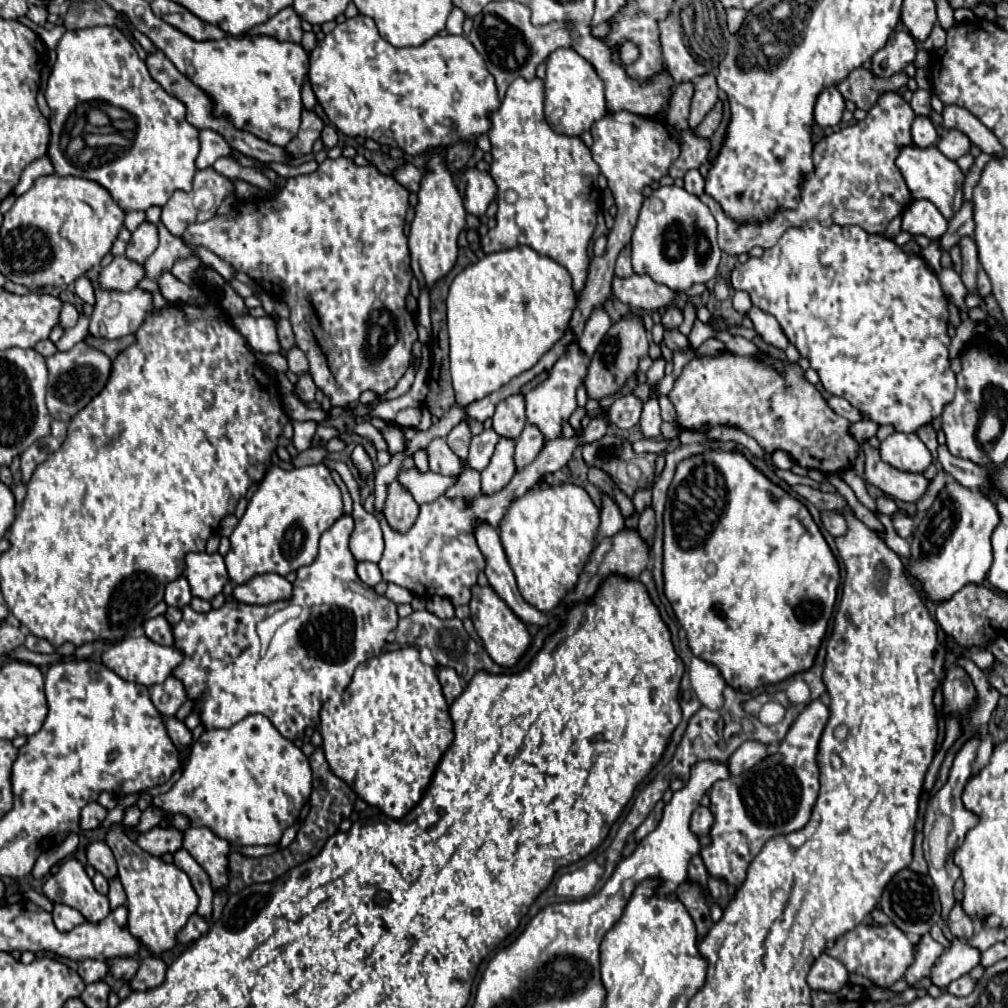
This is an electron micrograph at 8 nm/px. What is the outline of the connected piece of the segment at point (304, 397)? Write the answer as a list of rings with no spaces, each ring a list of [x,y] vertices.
[[[301,375],[301,377],[299,377],[299,383],[297,383],[297,387],[295,387],[295,393],[297,393],[297,397],[299,397],[303,403],[315,401],[317,387],[315,387],[311,375]]]

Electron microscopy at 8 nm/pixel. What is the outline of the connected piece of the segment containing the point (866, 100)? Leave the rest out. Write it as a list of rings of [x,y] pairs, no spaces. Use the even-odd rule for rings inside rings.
[[[859,67],[851,71],[851,75],[837,85],[837,89],[847,101],[853,101],[859,109],[869,111],[881,93],[899,91],[899,87],[907,85],[907,81],[909,77],[905,73],[893,75],[891,79],[877,79],[867,67]]]

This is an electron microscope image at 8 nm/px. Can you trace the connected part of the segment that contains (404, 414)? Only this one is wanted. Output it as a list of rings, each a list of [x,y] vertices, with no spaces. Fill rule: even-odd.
[[[415,407],[415,409],[401,409],[399,413],[397,413],[397,419],[395,419],[395,423],[399,425],[399,427],[413,427],[413,429],[417,429],[421,422],[421,409],[419,407]]]

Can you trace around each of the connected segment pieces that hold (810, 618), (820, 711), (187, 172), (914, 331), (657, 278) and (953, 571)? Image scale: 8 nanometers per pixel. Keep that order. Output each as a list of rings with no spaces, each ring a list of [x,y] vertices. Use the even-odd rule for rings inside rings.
[[[705,449],[699,455],[691,455],[683,459],[675,477],[669,485],[669,497],[665,505],[665,535],[663,535],[663,579],[665,579],[665,597],[669,599],[679,625],[687,633],[691,653],[707,663],[713,663],[727,685],[737,691],[753,691],[759,685],[779,683],[787,677],[807,671],[817,655],[817,649],[825,637],[827,625],[831,621],[836,606],[837,587],[839,587],[839,563],[829,549],[825,537],[809,515],[807,507],[791,497],[785,489],[775,485],[763,471],[759,471],[741,451],[723,451],[723,449]]]
[[[819,699],[811,701],[799,713],[795,723],[787,731],[785,739],[779,743],[777,753],[767,755],[759,765],[751,767],[749,771],[743,771],[741,775],[733,775],[725,781],[717,781],[711,787],[709,809],[715,817],[715,823],[709,831],[711,843],[701,849],[701,859],[703,859],[711,877],[723,879],[727,885],[739,889],[739,885],[743,885],[743,881],[747,879],[747,869],[749,869],[751,861],[759,855],[759,849],[763,849],[763,845],[771,837],[787,835],[787,833],[799,831],[799,829],[803,829],[803,825],[807,825],[807,821],[811,817],[811,809],[815,807],[815,797],[819,795],[817,753],[819,753],[819,739],[821,739],[825,725],[827,725],[827,719],[829,719],[829,709],[825,707],[825,703],[821,703]]]
[[[89,27],[89,29],[65,31],[65,33],[63,33],[63,37],[61,37],[59,43],[57,43],[57,61],[55,61],[55,65],[53,65],[53,73],[51,73],[49,85],[47,85],[47,89],[45,89],[45,99],[47,99],[47,105],[49,105],[49,109],[51,109],[51,141],[49,141],[49,153],[47,153],[47,155],[49,155],[49,159],[51,159],[51,163],[53,163],[57,175],[61,175],[61,177],[73,175],[73,177],[83,177],[83,179],[89,179],[89,181],[99,183],[101,187],[105,187],[105,189],[109,191],[109,195],[113,197],[113,201],[115,201],[125,213],[129,213],[129,211],[147,211],[149,207],[155,207],[155,205],[157,205],[157,207],[163,207],[163,205],[167,203],[167,199],[169,199],[175,191],[185,191],[185,193],[191,191],[193,175],[195,175],[195,171],[197,171],[195,159],[197,159],[197,155],[199,155],[199,137],[197,137],[199,131],[197,131],[193,125],[187,123],[187,119],[185,119],[185,105],[183,105],[177,97],[169,95],[169,93],[149,75],[147,65],[145,65],[145,61],[139,59],[137,49],[133,47],[133,43],[131,43],[121,31],[117,31],[115,27]],[[95,101],[121,107],[121,109],[125,109],[129,115],[135,117],[137,123],[135,123],[133,127],[129,125],[129,129],[131,129],[129,137],[125,137],[123,133],[117,133],[117,137],[119,137],[121,141],[113,141],[113,145],[89,147],[89,145],[85,143],[85,139],[83,139],[83,133],[75,133],[75,131],[83,131],[81,127],[77,127],[77,125],[79,125],[79,121],[77,121],[77,119],[79,119],[79,117],[77,117],[77,109],[79,109],[81,105],[85,105],[85,103],[95,103]]]
[[[815,225],[813,229],[787,229],[783,237],[777,241],[775,247],[765,249],[761,257],[751,257],[747,263],[737,265],[731,273],[731,287],[735,291],[745,291],[751,297],[751,303],[759,307],[761,311],[777,317],[783,333],[787,335],[789,343],[797,347],[801,357],[805,357],[811,365],[811,369],[817,371],[821,385],[827,393],[833,393],[837,397],[847,399],[861,415],[863,419],[871,419],[877,425],[893,425],[895,431],[901,433],[917,433],[923,425],[929,425],[935,417],[939,417],[955,397],[955,373],[951,371],[949,361],[949,345],[951,337],[947,333],[947,297],[939,285],[937,275],[927,267],[921,255],[909,255],[903,249],[899,249],[891,239],[883,235],[871,235],[863,231],[861,227],[849,225]]]
[[[671,185],[671,187],[659,187],[657,191],[653,191],[651,197],[643,201],[631,239],[631,261],[633,261],[633,271],[637,275],[649,275],[655,283],[669,285],[673,291],[687,291],[691,285],[707,283],[717,275],[719,257],[721,257],[721,249],[717,245],[717,223],[709,207],[701,203],[699,197],[687,193],[681,187]],[[657,201],[661,203],[661,207],[655,205]]]
[[[955,481],[947,483],[921,519],[907,561],[907,571],[917,583],[921,583],[927,601],[949,601],[965,585],[983,583],[993,561],[991,533],[997,523],[999,515],[995,503],[981,491],[971,491]]]

